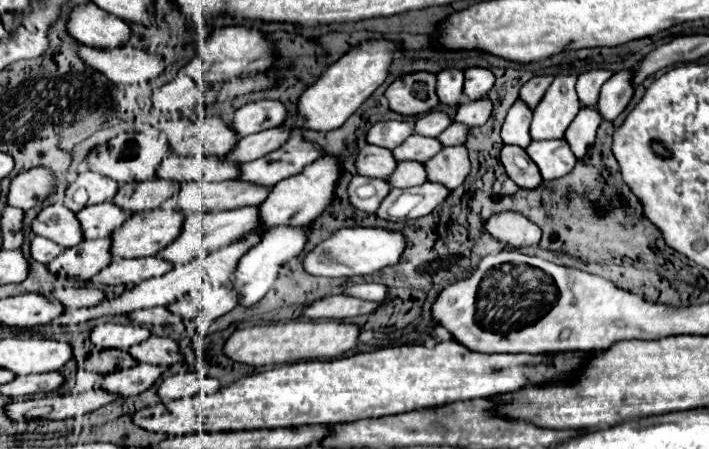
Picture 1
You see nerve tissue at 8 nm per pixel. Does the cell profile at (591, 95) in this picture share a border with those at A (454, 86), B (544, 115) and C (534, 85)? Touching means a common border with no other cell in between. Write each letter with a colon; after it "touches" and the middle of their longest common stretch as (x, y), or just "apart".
A: apart
B: touches (576, 92)
C: apart

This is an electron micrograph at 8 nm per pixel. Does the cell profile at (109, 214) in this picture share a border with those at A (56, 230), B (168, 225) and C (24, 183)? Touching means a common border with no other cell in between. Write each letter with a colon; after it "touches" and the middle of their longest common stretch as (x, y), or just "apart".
A: touches (80, 225)
B: touches (120, 226)
C: apart

